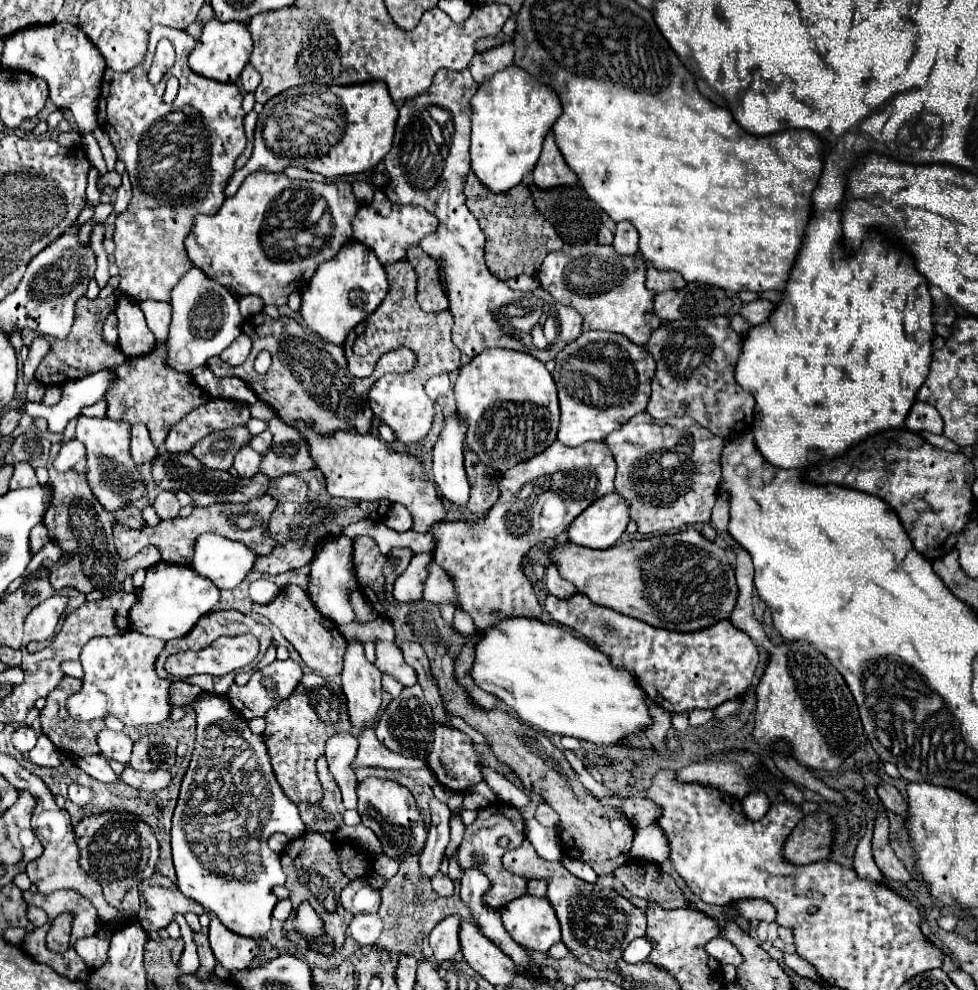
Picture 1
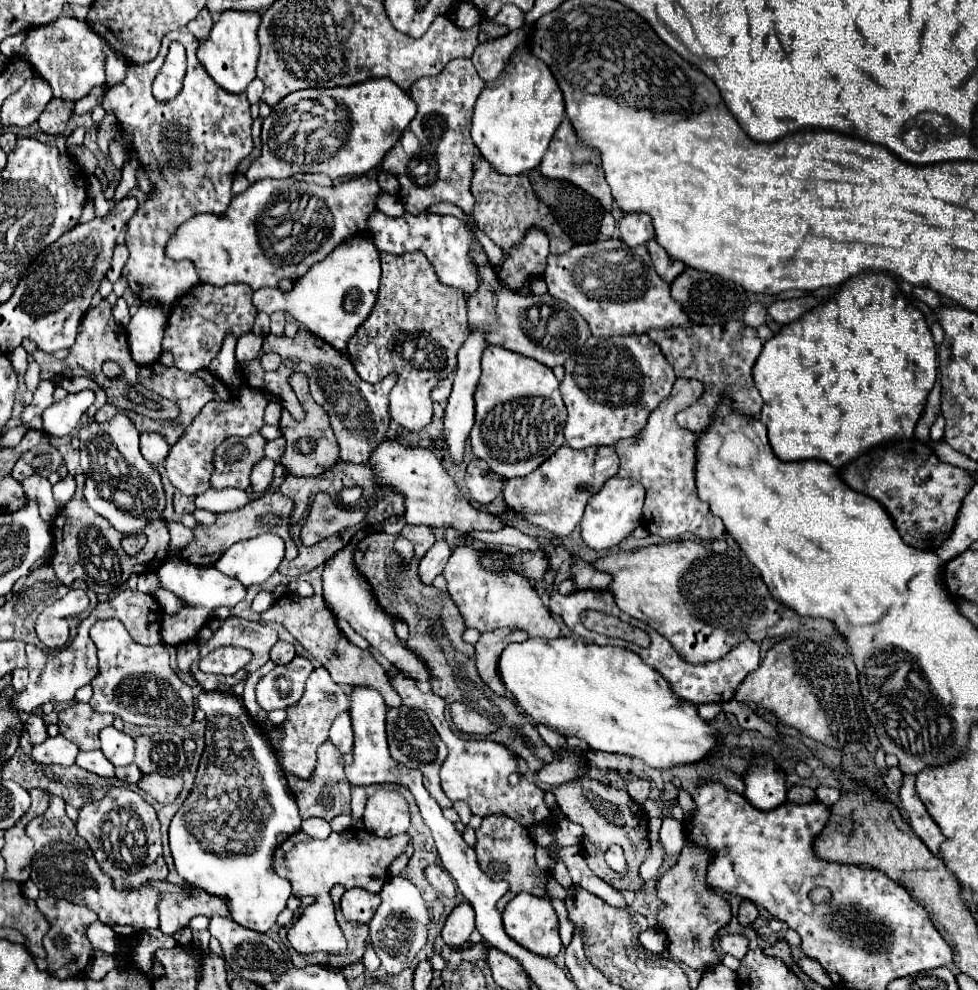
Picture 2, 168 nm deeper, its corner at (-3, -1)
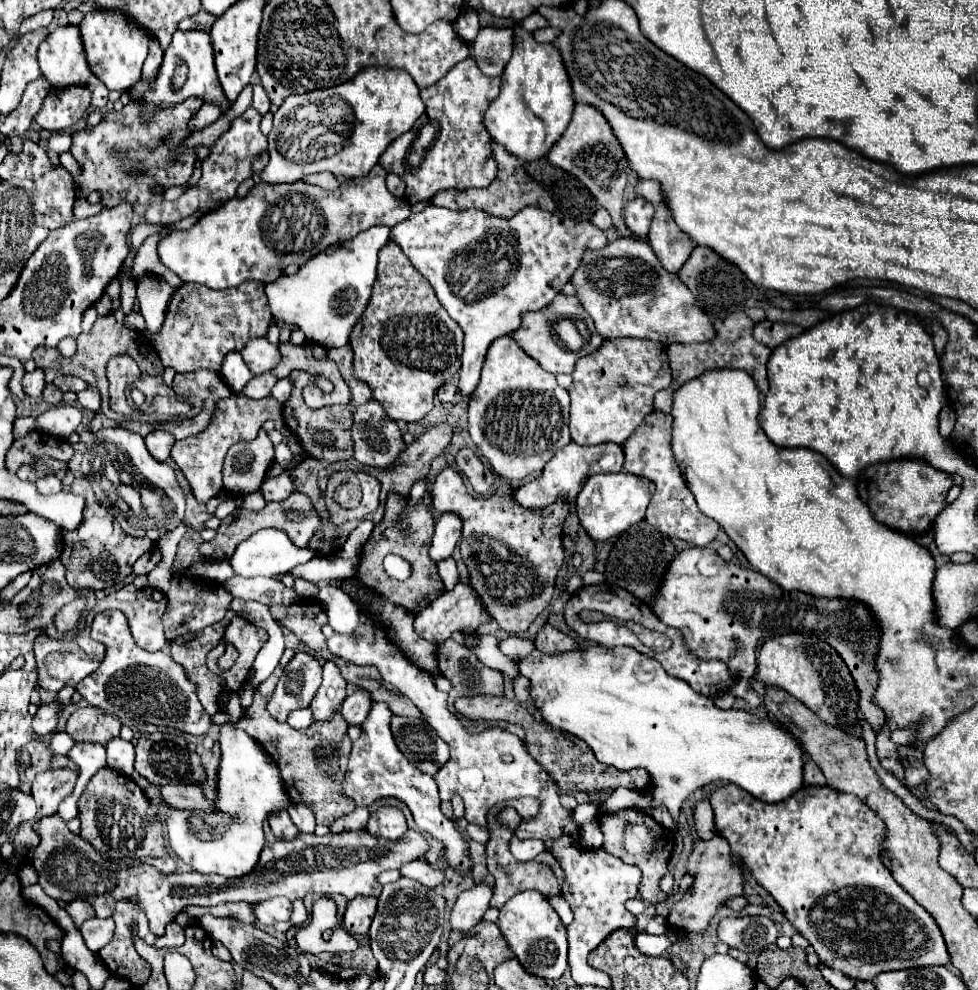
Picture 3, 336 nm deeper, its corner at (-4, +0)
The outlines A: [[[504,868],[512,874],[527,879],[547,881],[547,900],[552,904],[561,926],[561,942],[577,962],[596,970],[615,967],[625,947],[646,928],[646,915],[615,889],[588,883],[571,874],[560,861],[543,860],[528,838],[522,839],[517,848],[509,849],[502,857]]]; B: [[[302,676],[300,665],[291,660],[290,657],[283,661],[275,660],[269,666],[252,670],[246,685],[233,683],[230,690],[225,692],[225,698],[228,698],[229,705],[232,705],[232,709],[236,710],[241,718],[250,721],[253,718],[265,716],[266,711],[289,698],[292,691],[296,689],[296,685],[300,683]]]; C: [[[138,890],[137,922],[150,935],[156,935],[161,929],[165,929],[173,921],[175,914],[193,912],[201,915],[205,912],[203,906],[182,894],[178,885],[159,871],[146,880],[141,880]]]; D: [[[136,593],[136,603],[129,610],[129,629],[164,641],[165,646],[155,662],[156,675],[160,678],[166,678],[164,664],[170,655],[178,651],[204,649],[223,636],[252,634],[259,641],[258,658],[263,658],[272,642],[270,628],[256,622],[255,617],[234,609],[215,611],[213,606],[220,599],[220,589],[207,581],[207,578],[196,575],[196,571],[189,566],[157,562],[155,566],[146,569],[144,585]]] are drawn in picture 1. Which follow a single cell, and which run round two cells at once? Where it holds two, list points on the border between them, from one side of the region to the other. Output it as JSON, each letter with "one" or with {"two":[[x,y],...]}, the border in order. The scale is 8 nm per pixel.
{"A":"one","B":"one","C":"one","D":{"two":[[213,610],[204,613],[187,633],[179,637],[167,639],[164,642]]}}

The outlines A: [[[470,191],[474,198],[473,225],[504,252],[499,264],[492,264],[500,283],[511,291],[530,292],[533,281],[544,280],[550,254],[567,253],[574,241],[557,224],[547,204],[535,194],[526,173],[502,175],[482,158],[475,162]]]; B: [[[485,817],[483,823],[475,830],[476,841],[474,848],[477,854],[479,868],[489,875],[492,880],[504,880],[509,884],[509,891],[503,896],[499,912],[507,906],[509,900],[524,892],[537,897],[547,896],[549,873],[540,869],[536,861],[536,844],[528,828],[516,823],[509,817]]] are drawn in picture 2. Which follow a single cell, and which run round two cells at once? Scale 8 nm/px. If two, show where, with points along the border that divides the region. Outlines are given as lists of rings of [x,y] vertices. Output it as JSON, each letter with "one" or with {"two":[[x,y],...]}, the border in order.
{"A":{"two":[[550,253],[547,232],[541,226],[536,225],[531,226],[520,240],[504,254]]},"B":"one"}

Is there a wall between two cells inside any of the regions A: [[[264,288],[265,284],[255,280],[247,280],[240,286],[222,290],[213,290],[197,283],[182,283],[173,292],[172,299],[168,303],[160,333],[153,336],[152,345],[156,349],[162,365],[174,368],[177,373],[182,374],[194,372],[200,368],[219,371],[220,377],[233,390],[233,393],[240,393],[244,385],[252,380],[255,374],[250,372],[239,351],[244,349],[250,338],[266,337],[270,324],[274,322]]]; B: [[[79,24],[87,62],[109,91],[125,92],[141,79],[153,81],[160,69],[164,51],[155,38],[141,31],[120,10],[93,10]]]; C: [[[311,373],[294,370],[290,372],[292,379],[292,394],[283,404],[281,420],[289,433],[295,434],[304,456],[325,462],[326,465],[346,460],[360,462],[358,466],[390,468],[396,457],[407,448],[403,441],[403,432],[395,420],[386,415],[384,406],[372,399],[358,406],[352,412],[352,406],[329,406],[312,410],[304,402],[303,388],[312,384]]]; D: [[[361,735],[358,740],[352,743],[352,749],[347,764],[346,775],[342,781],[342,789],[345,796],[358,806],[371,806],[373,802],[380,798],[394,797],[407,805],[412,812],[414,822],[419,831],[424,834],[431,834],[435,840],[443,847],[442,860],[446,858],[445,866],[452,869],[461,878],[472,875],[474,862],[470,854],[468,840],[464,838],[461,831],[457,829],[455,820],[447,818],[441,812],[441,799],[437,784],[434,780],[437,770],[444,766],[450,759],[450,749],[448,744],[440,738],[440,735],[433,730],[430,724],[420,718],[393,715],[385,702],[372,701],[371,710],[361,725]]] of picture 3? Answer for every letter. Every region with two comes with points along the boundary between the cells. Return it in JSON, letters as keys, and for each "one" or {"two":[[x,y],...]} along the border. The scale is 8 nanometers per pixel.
{"A":{"two":[[238,351],[232,350],[221,362],[219,370]]},"B":{"two":[[149,37],[148,52],[140,73],[141,78]]},"C":{"two":[[352,412],[350,414],[350,439],[352,442],[353,459]]},"D":{"two":[[393,715],[390,718],[390,730],[395,745],[422,772],[428,773],[433,777]]}}

